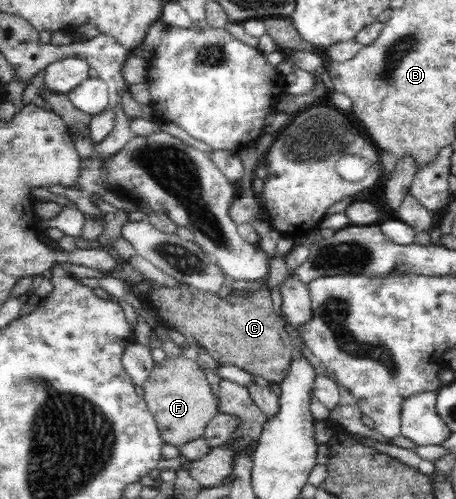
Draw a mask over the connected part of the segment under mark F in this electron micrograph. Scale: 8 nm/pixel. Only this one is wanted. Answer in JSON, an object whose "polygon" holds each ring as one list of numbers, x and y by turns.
{"polygon":[[184,356,168,357,162,363,155,363,146,382,141,384,144,390,141,398,157,422,162,441,164,444,176,445,179,455,182,455,183,444,204,436,206,426,218,412,214,403,214,393,201,367,202,365]]}

